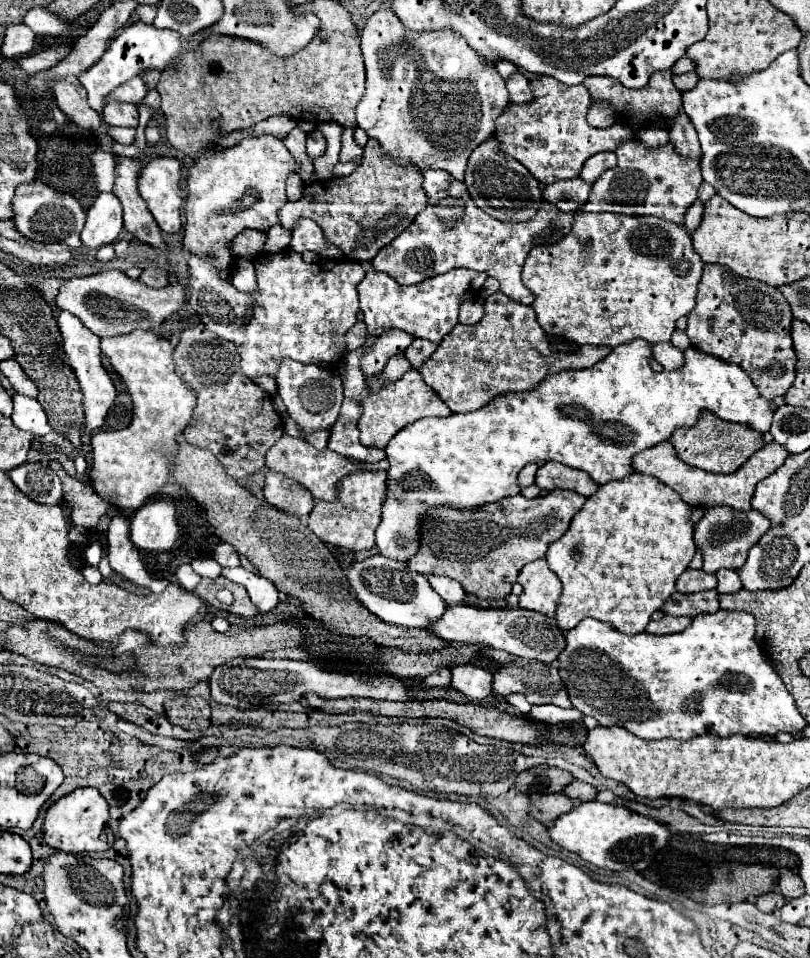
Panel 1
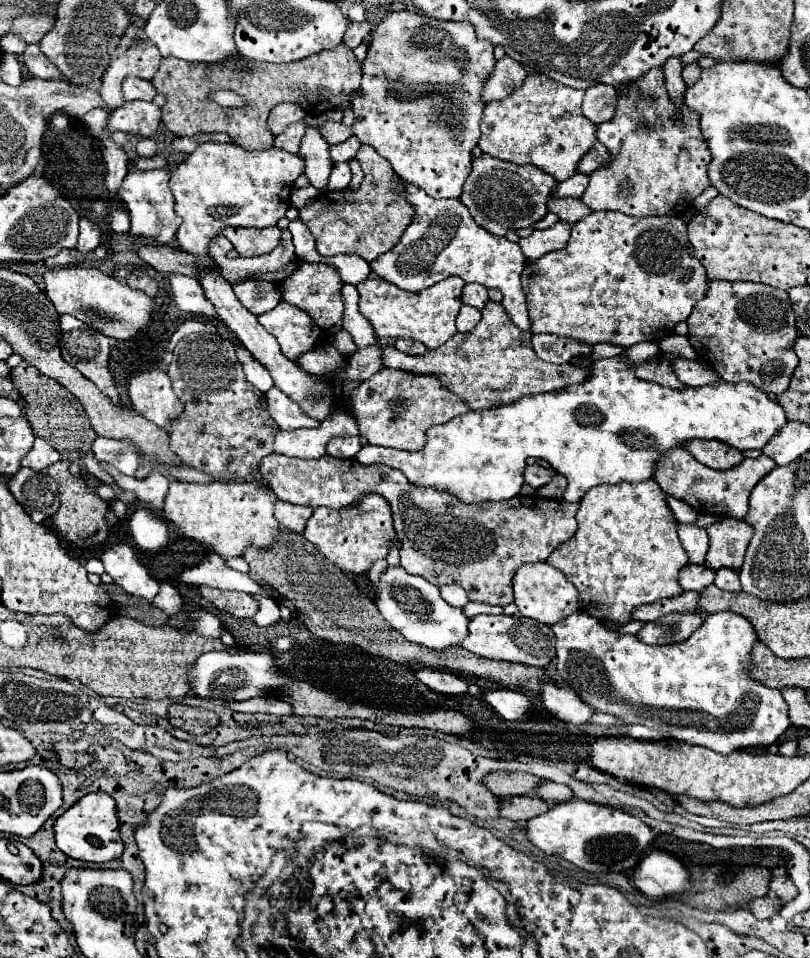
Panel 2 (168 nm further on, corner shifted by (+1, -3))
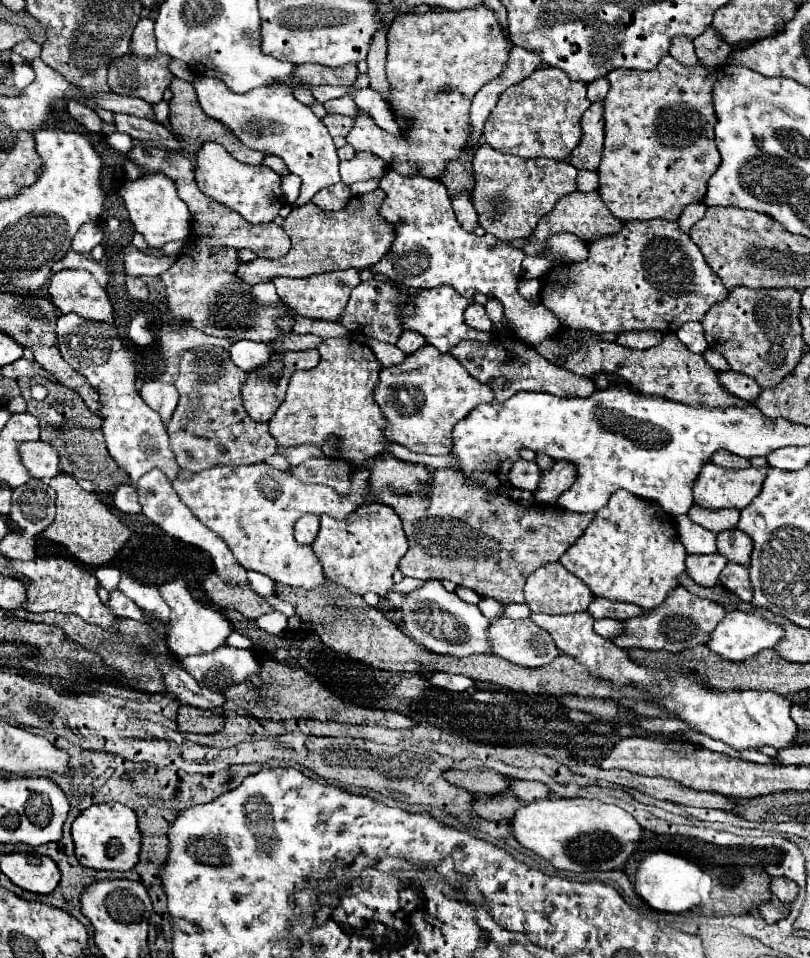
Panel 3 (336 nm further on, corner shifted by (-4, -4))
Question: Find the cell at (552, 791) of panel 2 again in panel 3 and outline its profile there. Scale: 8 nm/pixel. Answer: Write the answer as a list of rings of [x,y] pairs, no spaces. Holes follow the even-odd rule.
[[[512,780],[510,790],[524,802],[544,800],[550,798],[550,788],[542,782],[526,782],[526,780]]]

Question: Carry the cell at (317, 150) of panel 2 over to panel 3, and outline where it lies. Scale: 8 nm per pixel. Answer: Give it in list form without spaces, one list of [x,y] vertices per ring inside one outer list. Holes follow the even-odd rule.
[[[198,76],[194,80],[194,88],[202,110],[210,118],[224,122],[238,136],[238,140],[250,146],[252,150],[262,150],[266,154],[280,156],[286,162],[288,170],[302,178],[300,196],[292,204],[292,208],[308,204],[318,190],[340,182],[340,174],[338,174],[340,160],[332,136],[328,134],[320,118],[316,118],[308,106],[300,104],[292,96],[290,86],[270,84],[270,86],[248,90],[244,94],[236,94],[218,78]]]

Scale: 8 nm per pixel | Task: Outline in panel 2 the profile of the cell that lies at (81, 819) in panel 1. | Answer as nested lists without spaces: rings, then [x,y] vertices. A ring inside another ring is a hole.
[[[91,793],[79,799],[71,809],[67,809],[61,817],[57,817],[55,841],[57,841],[57,847],[67,857],[87,861],[87,863],[105,863],[105,861],[121,857],[125,847],[119,835],[117,807],[115,807],[113,797],[105,793]]]

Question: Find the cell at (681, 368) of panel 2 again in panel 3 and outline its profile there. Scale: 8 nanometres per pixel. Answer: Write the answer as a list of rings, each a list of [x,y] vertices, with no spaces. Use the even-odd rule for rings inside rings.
[[[732,370],[718,372],[718,380],[720,380],[720,384],[724,386],[726,392],[730,392],[730,394],[746,400],[746,402],[754,402],[760,394],[758,384],[752,378],[746,378],[738,372],[732,372]]]

